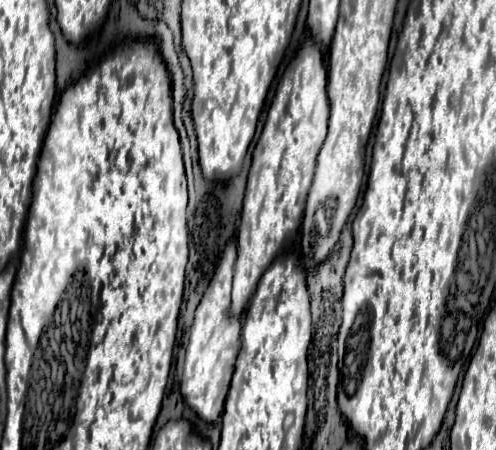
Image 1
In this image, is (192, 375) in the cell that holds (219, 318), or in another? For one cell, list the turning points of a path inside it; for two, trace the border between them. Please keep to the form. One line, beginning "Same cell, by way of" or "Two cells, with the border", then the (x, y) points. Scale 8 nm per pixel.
Same cell, by way of (213, 341)

